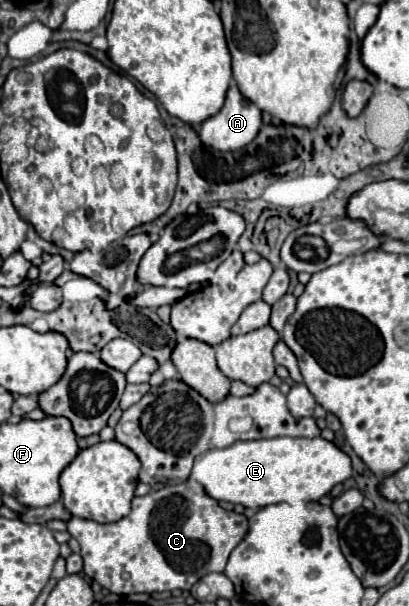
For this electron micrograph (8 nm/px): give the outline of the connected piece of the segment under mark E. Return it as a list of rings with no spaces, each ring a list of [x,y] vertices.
[[[262,437],[258,441],[236,441],[226,449],[210,449],[204,457],[198,457],[192,469],[192,479],[200,481],[208,495],[216,501],[240,503],[244,507],[260,509],[270,503],[294,503],[294,501],[318,501],[328,495],[334,485],[344,483],[352,475],[350,457],[324,437]]]

